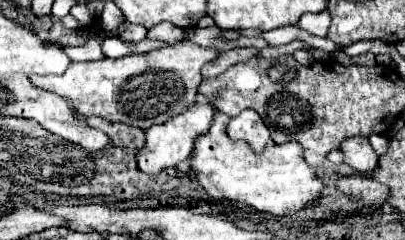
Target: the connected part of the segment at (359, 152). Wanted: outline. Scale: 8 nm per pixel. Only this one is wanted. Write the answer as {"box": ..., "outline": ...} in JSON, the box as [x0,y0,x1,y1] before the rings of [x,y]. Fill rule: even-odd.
{"box":[339,137,377,173],"outline":[[[365,137],[345,139],[339,149],[343,153],[343,161],[357,173],[365,173],[369,169],[375,169],[375,165],[377,165],[377,155],[375,155],[369,139],[365,139]]]}

